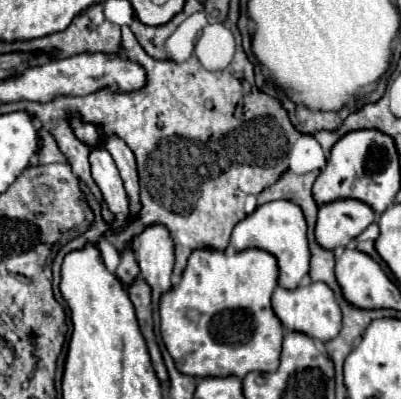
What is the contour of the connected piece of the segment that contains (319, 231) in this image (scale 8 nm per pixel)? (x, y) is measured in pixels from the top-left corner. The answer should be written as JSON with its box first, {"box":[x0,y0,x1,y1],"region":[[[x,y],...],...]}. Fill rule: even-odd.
{"box":[315,199,375,249],"region":[[[339,199],[339,201],[331,201],[319,207],[319,219],[317,219],[317,227],[315,227],[315,237],[319,241],[321,247],[325,249],[337,249],[341,245],[347,245],[351,239],[355,239],[369,223],[375,221],[375,211],[359,201],[359,199]]]}

